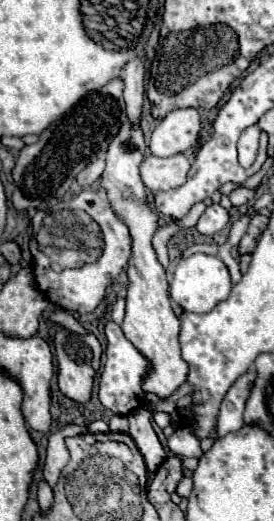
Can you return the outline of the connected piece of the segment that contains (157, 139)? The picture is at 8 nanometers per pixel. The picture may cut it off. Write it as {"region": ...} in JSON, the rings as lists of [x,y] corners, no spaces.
{"region":[[[195,107],[175,109],[155,127],[149,149],[157,157],[171,157],[175,153],[183,153],[197,145],[199,131],[201,131],[199,109]]]}

